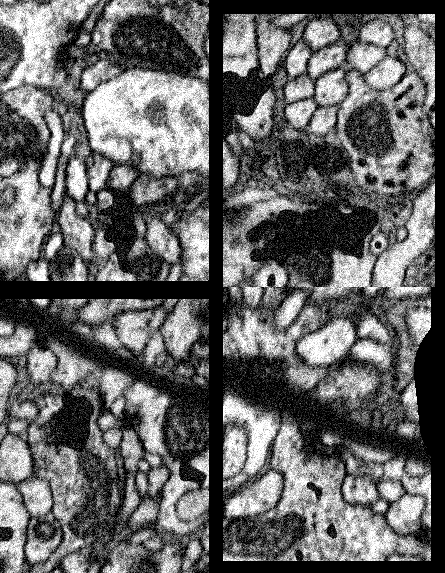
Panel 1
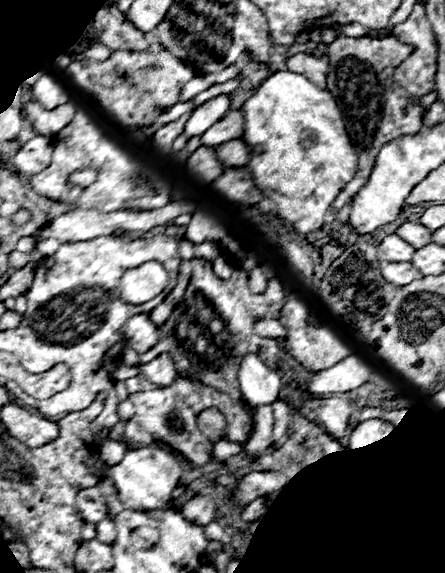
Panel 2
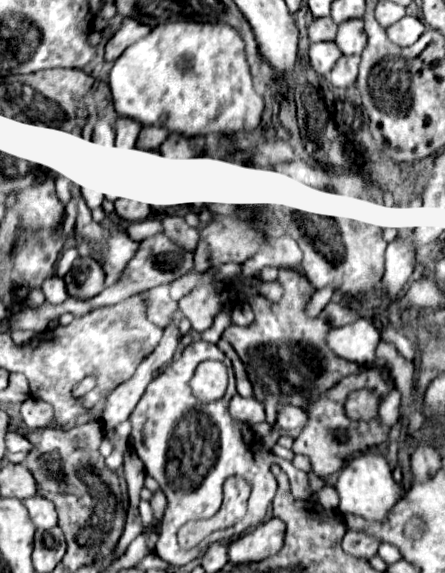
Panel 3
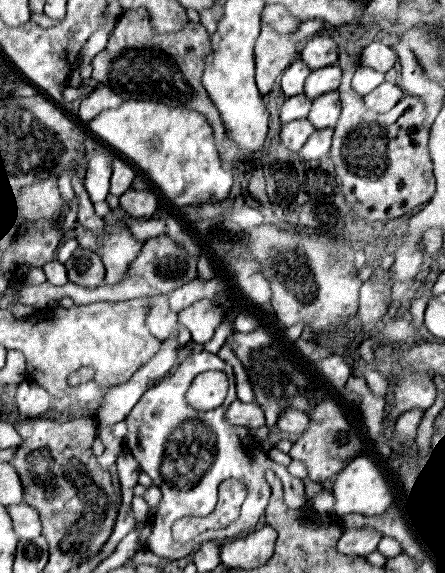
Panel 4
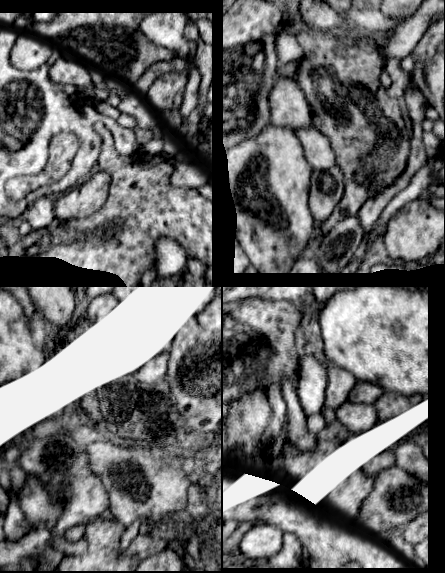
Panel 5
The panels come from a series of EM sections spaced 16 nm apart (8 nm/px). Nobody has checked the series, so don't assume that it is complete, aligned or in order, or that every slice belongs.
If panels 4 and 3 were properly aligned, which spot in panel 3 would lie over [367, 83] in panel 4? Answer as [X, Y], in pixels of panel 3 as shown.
[390, 16]

